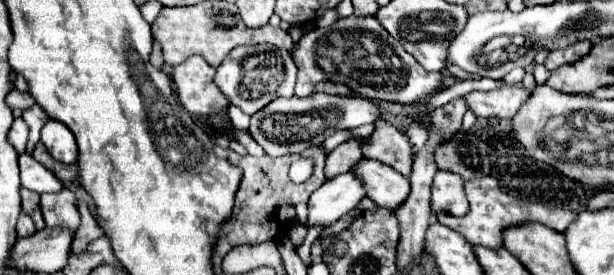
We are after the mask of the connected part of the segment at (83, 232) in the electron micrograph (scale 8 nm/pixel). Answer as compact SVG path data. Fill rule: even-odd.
M83 200L77 202L77 210L79 210L79 214L81 214L81 226L79 226L77 232L75 232L75 238L73 238L71 248L73 248L73 252L83 252L83 248L85 248L89 242L97 240L99 236L103 236L103 232L101 232L101 228L97 226L97 220L93 218L93 214L89 212L89 208L87 208L87 204L85 204Z

